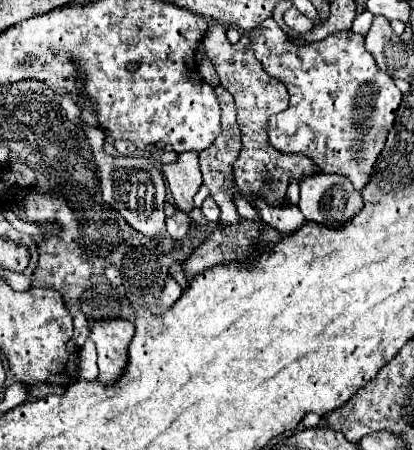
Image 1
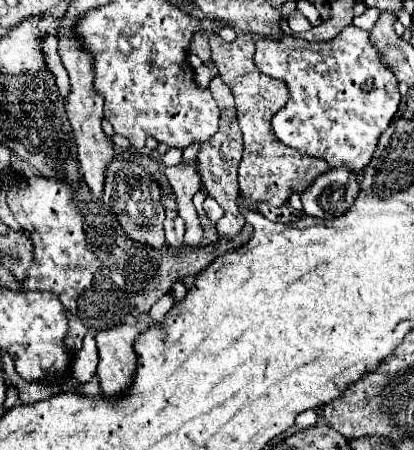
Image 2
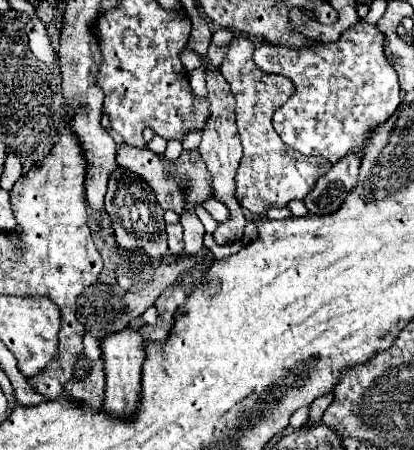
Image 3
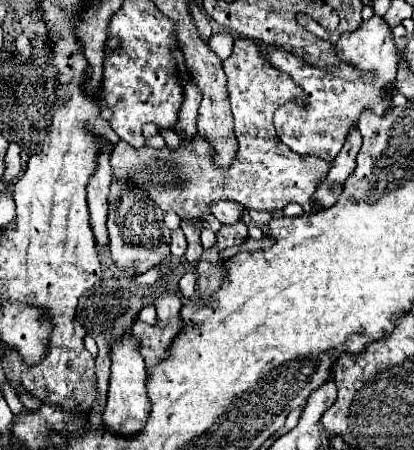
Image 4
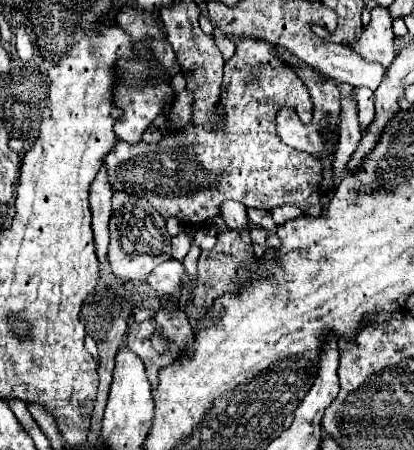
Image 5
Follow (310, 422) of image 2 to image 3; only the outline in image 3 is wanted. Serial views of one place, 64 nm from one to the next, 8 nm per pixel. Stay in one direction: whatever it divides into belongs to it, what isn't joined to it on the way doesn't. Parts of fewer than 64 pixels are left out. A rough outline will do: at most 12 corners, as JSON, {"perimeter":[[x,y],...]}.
{"perimeter":[[308,407],[298,409],[291,416],[289,426],[302,428],[308,423]]}

